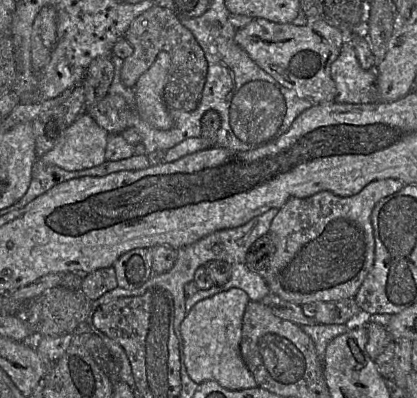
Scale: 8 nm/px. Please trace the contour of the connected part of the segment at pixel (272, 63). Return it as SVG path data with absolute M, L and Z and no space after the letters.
M257 18L237 29L235 34L235 42L261 69L282 86L296 92L298 97L309 99L314 104L334 101L336 87L330 67L346 40L347 36L341 28L322 20L309 21L305 26L295 26L292 23L280 24Z

